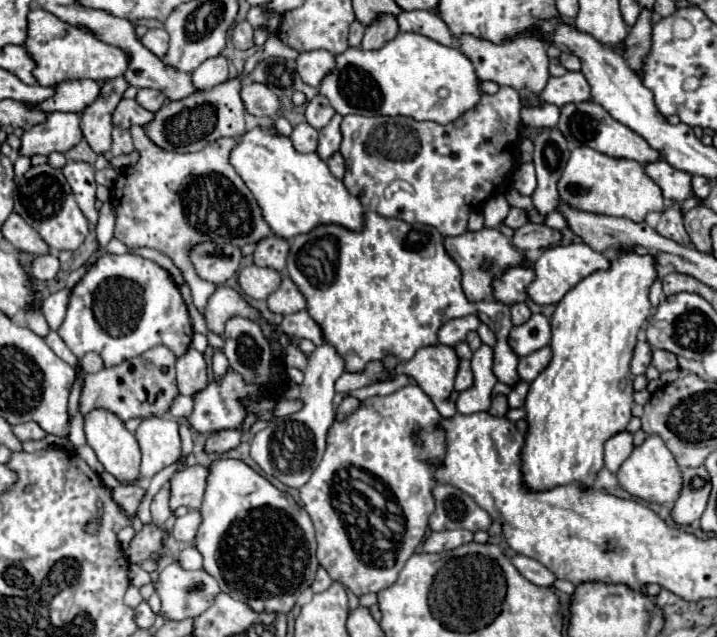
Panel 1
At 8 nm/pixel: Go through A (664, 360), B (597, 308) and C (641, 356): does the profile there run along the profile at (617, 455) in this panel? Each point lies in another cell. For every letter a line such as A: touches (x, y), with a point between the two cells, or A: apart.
A: apart
B: touches (605, 443)
C: apart

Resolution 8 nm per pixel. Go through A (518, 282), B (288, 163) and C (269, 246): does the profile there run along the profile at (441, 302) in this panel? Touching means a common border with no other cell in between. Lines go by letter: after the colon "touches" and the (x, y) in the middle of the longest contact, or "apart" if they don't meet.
A: touches (501, 302)
B: touches (335, 224)
C: touches (287, 257)

